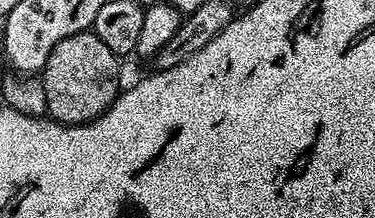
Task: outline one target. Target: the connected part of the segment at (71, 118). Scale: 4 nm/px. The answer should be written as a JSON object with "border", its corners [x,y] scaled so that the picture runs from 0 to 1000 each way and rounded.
{"border":[[[245,142],[203,151],[147,197],[117,317],[104,339],[120,422],[128,532],[160,573],[227,573],[237,555],[251,555],[256,537],[272,537],[325,404],[323,298],[312,280],[320,280],[315,248],[301,243],[296,216],[285,216],[285,197],[275,197],[275,179],[264,179],[264,161],[253,161]]]}

